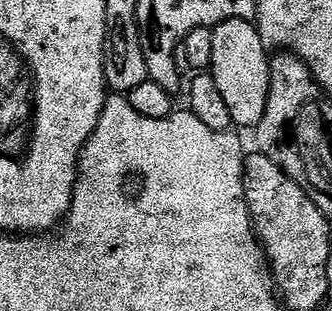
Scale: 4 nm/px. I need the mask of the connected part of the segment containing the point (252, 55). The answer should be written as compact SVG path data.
M227 19L213 26L212 31L211 72L215 87L219 87L219 92L227 102L234 126L242 125L252 130L263 119L263 111L267 111L270 54L263 39L259 39L259 31L253 21Z

